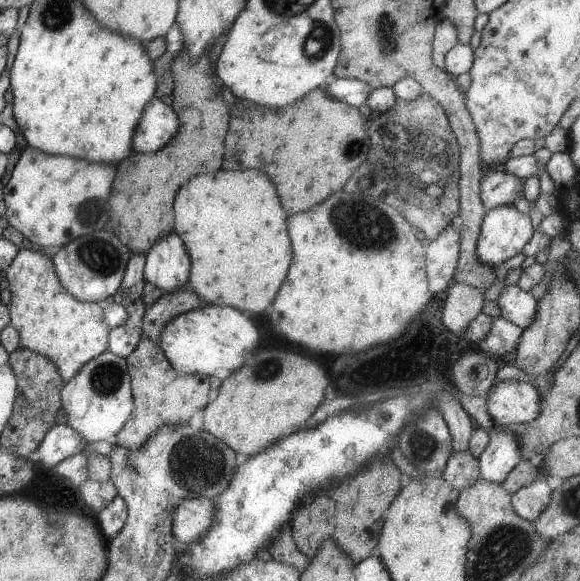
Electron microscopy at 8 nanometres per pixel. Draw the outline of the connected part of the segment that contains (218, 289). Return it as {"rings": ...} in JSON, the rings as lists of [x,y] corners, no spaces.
{"rings":[[[247,168],[241,171],[217,170],[216,172],[207,172],[196,175],[188,179],[177,192],[174,199],[174,231],[177,232],[185,247],[187,248],[192,266],[188,284],[193,288],[193,291],[198,293],[198,296],[207,304],[215,304],[216,306],[231,306],[235,309],[246,312],[254,318],[257,313],[269,311],[274,299],[277,297],[277,291],[287,275],[290,263],[292,262],[292,243],[289,241],[289,233],[287,233],[287,213],[281,207],[281,201],[277,197],[277,191],[273,187],[273,183],[269,181],[269,177],[265,173],[261,173],[259,169]]]}

